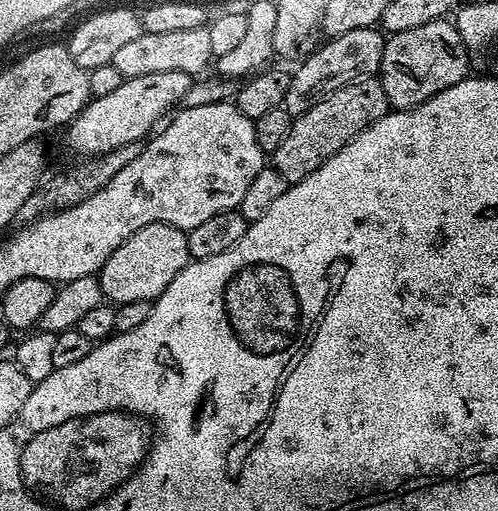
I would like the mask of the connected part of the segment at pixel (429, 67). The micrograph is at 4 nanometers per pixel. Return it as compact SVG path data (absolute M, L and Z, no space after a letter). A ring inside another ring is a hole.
M448 18L436 19L427 21L427 25L415 25L415 29L402 31L405 32L405 67L397 67L397 79L401 79L401 83L389 75L389 87L397 87L393 99L401 99L401 103L414 107L435 97L435 93L443 93L443 89L451 89L451 85L459 85L459 81L470 78L471 52L463 45L456 22Z

